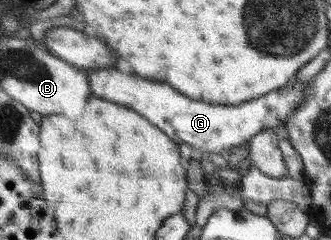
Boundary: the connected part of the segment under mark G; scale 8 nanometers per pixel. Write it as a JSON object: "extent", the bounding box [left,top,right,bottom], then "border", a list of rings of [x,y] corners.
{"extent":[87,67,308,154],"border":[[[124,67],[91,69],[87,71],[87,76],[90,79],[92,93],[97,98],[113,101],[136,111],[177,143],[185,143],[193,149],[213,154],[229,150],[231,147],[241,147],[259,131],[273,129],[275,132],[277,127],[285,125],[289,115],[306,99],[308,87],[307,83],[299,83],[293,78],[283,88],[262,97],[239,105],[221,105],[183,97],[183,93],[171,88],[171,85],[141,77]]]}

